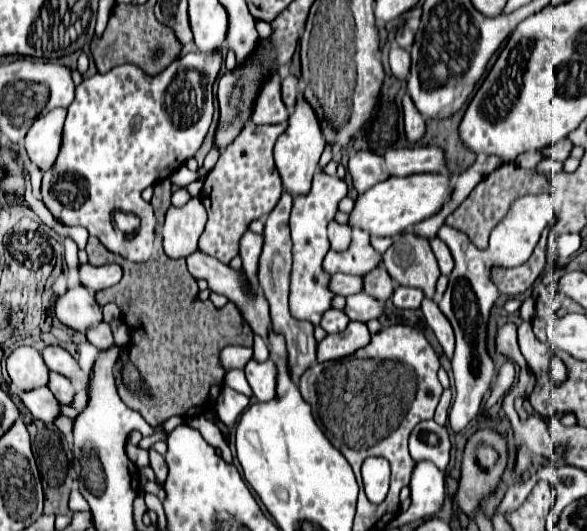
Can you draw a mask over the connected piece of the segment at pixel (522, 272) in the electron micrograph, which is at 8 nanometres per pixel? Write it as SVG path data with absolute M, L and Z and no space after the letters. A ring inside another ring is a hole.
M546 227L542 234L531 258L515 268L495 267L491 271L491 280L499 288L501 294L517 296L531 288L531 284L537 280L537 276L545 270L547 266L546 241L550 227ZM542 236L546 236L543 241Z

